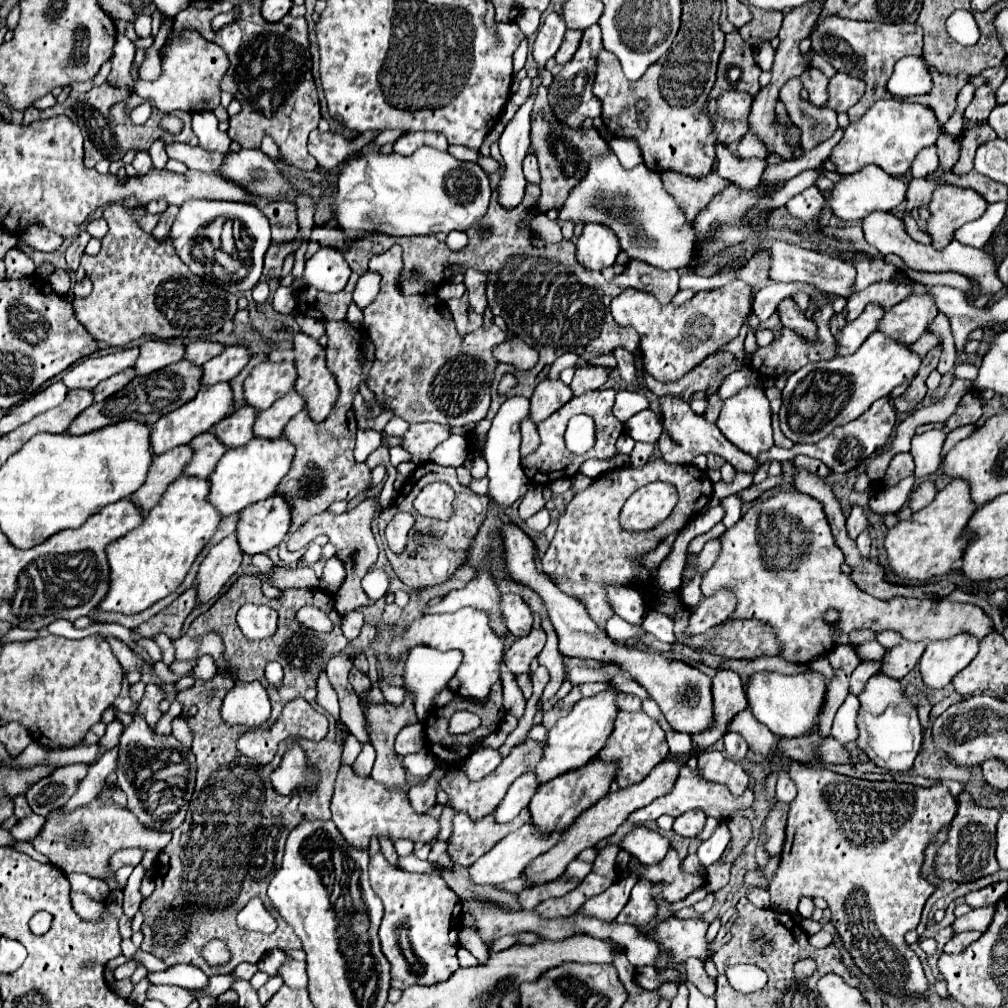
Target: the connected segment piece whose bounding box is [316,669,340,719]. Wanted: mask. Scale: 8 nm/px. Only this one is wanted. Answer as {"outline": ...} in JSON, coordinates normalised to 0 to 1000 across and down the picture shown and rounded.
{"outline":[[[320,664],[314,675],[314,691],[313,695],[316,699],[323,701],[323,704],[330,709],[332,713],[337,713],[337,702],[335,691],[329,683],[322,664]]]}

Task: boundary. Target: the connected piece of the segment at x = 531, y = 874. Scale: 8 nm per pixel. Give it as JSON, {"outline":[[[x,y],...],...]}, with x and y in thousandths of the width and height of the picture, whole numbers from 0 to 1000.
{"outline":[[[663,750],[657,758],[653,758],[651,762],[647,762],[647,766],[631,780],[627,782],[615,782],[611,786],[603,786],[595,796],[591,796],[587,802],[583,802],[581,806],[577,806],[571,815],[565,819],[565,823],[560,825],[560,829],[554,833],[552,839],[548,839],[546,843],[542,843],[540,847],[536,847],[532,853],[528,853],[522,861],[520,861],[520,871],[524,875],[524,879],[536,879],[542,875],[548,875],[552,871],[556,871],[562,863],[562,859],[579,843],[579,841],[587,841],[591,839],[595,833],[607,829],[611,825],[611,821],[633,802],[645,798],[649,792],[655,792],[659,788],[663,788],[669,782],[669,776],[675,768],[677,756],[671,750]]]}

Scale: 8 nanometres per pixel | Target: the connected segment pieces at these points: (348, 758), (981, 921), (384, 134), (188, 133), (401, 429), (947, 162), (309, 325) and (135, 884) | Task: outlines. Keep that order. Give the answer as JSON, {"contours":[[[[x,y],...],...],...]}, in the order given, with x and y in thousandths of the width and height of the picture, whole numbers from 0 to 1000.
{"contours":[[[[345,730],[343,732],[343,736],[341,736],[341,748],[339,748],[339,758],[343,758],[343,760],[349,760],[349,756],[353,754],[353,750],[357,748],[357,744],[359,744],[359,738],[353,734],[353,732],[349,732],[349,730]]],[[[986,899],[984,901],[964,903],[958,909],[948,911],[944,915],[944,923],[946,923],[946,927],[958,925],[958,923],[972,923],[972,925],[976,925],[980,921],[980,917],[984,915],[984,909],[986,909]]],[[[396,128],[381,129],[375,133],[375,137],[372,137],[370,142],[374,145],[380,145],[392,141],[398,134],[399,131]]],[[[183,111],[183,129],[181,129],[181,133],[177,133],[173,139],[183,141],[183,143],[196,143],[196,137],[192,135],[192,131],[190,131],[190,127],[188,127],[188,117],[190,117],[190,113],[188,113],[188,111]]],[[[387,415],[387,419],[383,421],[383,425],[381,425],[381,429],[385,431],[385,433],[399,433],[401,429],[405,427],[405,419],[403,417],[397,417],[397,415]]],[[[933,123],[931,127],[931,139],[927,141],[929,149],[931,149],[931,159],[933,159],[933,165],[942,171],[946,167],[946,163],[950,161],[952,157],[952,137],[944,137],[942,133],[938,133],[937,125]]],[[[294,313],[294,319],[296,319],[296,323],[298,323],[298,327],[302,329],[302,331],[306,331],[306,333],[310,333],[310,335],[317,335],[317,333],[321,333],[321,319],[319,317],[313,317],[313,315],[310,315],[310,313]]],[[[137,857],[133,861],[133,867],[127,871],[125,883],[123,883],[123,907],[127,911],[133,911],[133,907],[137,905],[139,897],[141,897],[141,887],[139,887],[139,875],[143,871],[143,859]]]]}

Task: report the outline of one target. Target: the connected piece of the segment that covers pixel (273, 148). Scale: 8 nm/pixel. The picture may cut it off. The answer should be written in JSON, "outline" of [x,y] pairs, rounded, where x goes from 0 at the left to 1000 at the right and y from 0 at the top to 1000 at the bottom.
{"outline":[[[262,135],[262,139],[260,139],[260,145],[258,145],[258,149],[266,155],[266,157],[270,157],[270,159],[278,159],[278,161],[282,161],[282,157],[280,157],[280,153],[278,153],[278,149],[276,149],[276,145],[272,143],[272,139],[268,137],[268,135]]]}

